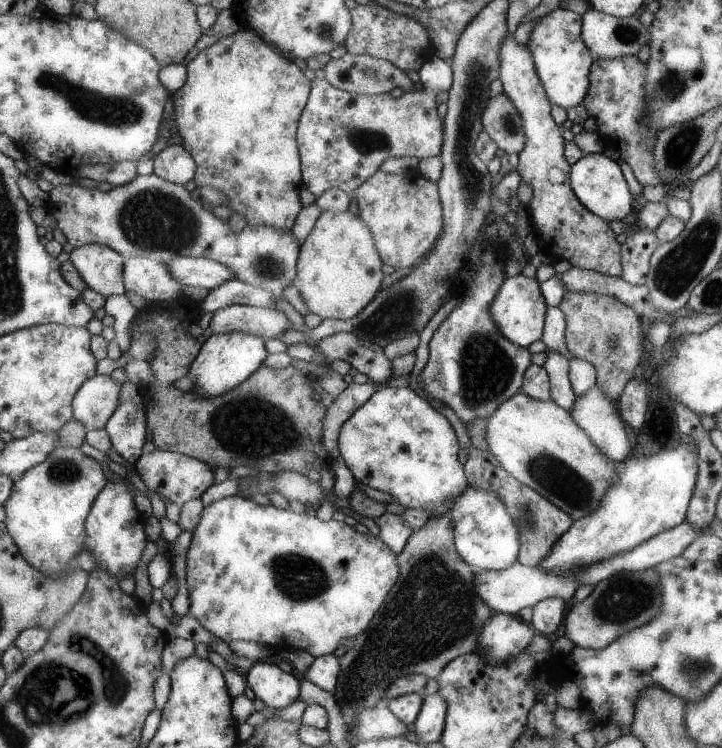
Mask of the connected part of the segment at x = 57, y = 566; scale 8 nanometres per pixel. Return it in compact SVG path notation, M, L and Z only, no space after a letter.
M54 446L47 457L13 482L5 509L6 532L19 554L31 566L51 578L61 578L69 560L83 548L83 522L95 498L106 487L101 465L79 452L79 448Z

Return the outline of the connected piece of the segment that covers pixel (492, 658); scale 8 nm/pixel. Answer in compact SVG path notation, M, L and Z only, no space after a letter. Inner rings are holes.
M496 613L479 632L474 654L483 656L481 660L491 666L505 664L529 644L532 635L529 624L514 615Z

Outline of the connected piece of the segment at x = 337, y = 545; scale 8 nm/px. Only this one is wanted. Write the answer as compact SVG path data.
M238 495L227 496L207 504L201 510L199 523L192 531L191 542L185 552L187 591L189 593L189 612L190 615L200 626L203 626L207 632L215 636L218 640L224 643L231 643L239 640L245 642L255 642L261 646L270 647L277 643L284 648L295 648L307 652L313 659L319 656L325 656L333 653L335 648L338 648L339 642L344 638L353 640L357 634L363 633L366 627L370 625L371 618L382 607L398 581L399 569L398 562L395 560L395 554L381 542L381 539L375 536L361 536L359 532L355 532L353 528L341 524L335 520L321 522L316 516L307 516L305 512L299 514L292 512L290 509L279 509L275 506L259 506L247 497Z

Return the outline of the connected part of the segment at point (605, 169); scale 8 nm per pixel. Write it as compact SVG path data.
M587 154L570 166L570 187L579 203L605 222L619 221L631 210L631 194L621 168L600 154Z

